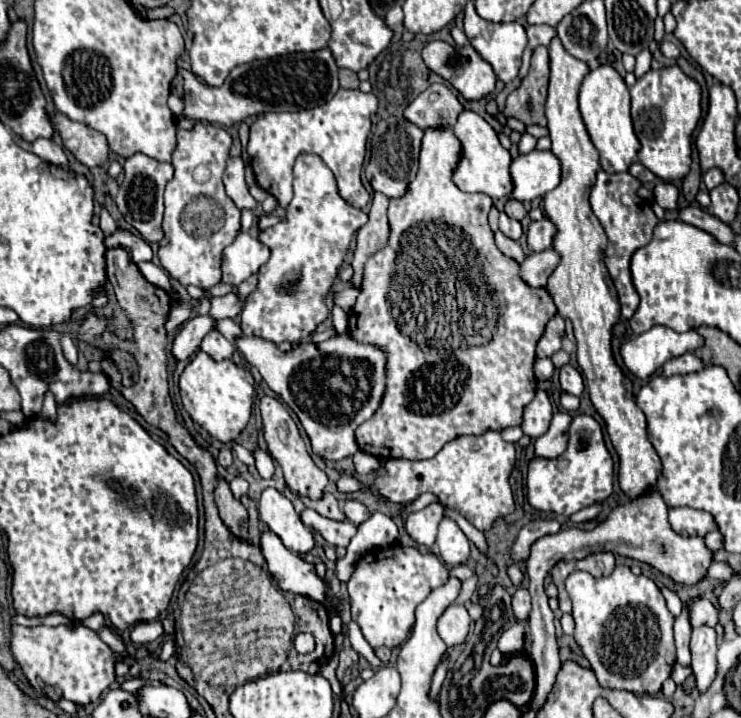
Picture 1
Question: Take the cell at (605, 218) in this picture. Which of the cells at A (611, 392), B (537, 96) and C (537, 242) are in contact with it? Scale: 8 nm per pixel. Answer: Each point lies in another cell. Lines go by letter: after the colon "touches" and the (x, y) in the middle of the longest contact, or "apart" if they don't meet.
A: touches (605, 247)
B: apart
C: apart

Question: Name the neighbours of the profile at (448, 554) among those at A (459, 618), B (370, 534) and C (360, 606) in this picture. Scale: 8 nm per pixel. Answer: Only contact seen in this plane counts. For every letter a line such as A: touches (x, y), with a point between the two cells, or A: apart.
A: apart
B: apart
C: touches (440, 558)

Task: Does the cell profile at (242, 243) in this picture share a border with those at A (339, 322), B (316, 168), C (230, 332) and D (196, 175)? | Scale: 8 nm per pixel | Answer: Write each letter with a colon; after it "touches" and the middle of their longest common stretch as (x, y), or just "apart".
A: apart
B: touches (269, 253)
C: apart
D: touches (222, 256)

